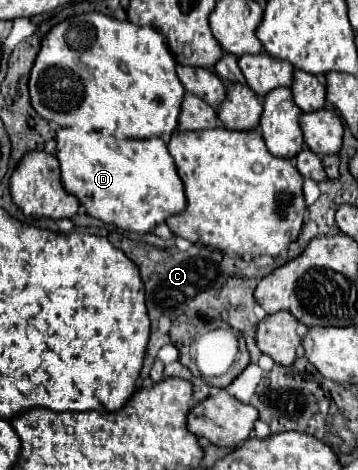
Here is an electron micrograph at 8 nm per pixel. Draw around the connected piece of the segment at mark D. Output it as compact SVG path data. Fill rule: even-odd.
M69 126L55 130L55 158L59 160L61 182L69 194L75 194L79 202L87 208L87 214L99 218L107 224L115 224L131 232L151 232L157 224L163 224L169 216L185 210L183 182L175 170L175 162L167 150L163 138L115 138L103 132L87 130L83 126Z

